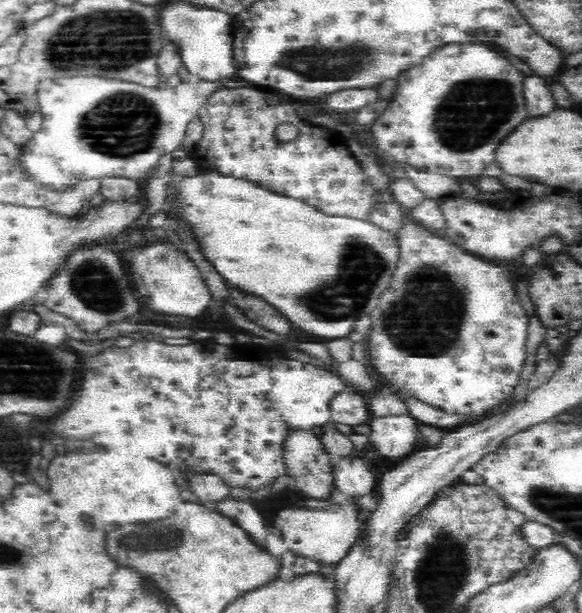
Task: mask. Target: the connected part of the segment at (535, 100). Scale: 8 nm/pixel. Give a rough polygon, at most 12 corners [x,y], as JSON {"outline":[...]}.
{"outline":[[542,76],[525,79],[524,96],[531,117],[558,108]]}

